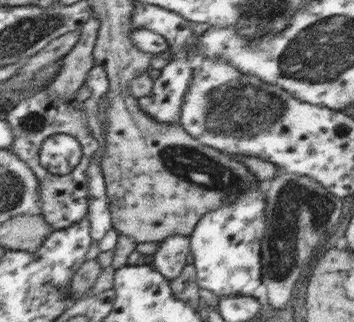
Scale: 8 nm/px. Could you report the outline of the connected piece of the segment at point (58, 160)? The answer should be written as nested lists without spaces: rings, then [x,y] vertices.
[[[58,133],[42,145],[41,163],[52,175],[70,174],[82,160],[82,144],[74,136]]]

